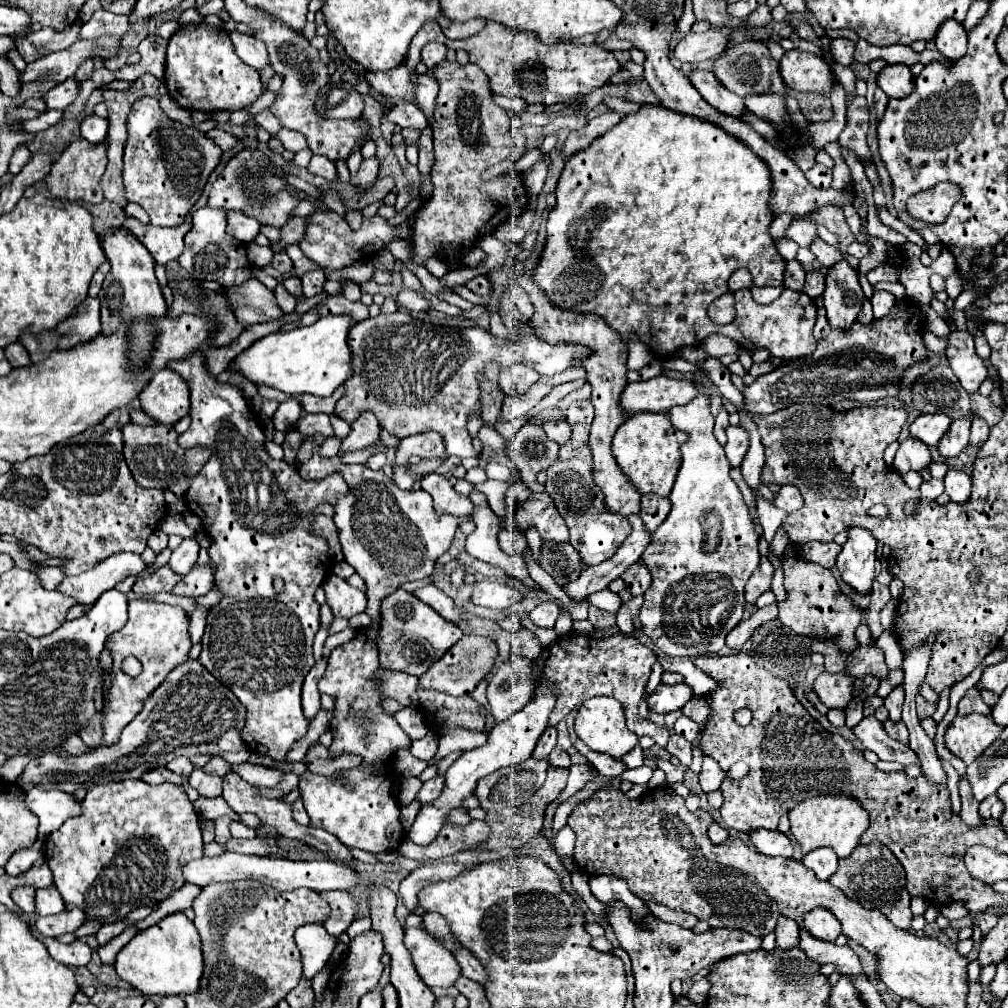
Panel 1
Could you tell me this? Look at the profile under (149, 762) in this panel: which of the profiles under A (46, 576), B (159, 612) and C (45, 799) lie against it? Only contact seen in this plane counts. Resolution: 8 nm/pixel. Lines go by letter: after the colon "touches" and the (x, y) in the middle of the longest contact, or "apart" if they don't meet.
A: apart
B: touches (143, 703)
C: touches (53, 789)

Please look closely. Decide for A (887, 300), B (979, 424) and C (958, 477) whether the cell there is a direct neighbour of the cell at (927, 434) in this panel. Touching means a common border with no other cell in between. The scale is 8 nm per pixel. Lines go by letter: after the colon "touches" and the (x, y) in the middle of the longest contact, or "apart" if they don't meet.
A: apart
B: apart
C: apart

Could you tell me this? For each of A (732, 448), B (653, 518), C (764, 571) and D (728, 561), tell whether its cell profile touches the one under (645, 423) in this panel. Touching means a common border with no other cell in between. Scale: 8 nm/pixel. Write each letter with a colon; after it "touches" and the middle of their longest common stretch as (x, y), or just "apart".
A: apart
B: touches (656, 494)
C: apart
D: touches (680, 450)

